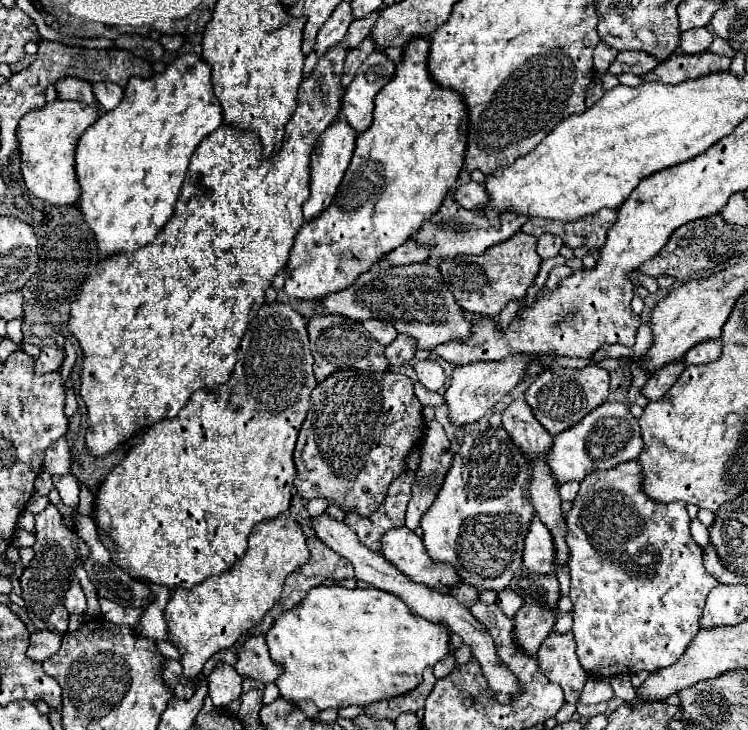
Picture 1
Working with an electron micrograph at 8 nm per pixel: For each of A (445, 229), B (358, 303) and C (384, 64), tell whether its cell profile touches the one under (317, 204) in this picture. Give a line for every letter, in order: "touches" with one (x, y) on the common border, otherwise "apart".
A: apart
B: apart
C: touches (349, 123)

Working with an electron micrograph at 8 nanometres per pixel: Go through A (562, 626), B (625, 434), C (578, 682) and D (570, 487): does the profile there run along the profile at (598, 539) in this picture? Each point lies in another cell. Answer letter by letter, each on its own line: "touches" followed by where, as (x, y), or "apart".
A: touches (572, 621)
B: touches (607, 468)
C: touches (577, 655)
D: touches (577, 491)

